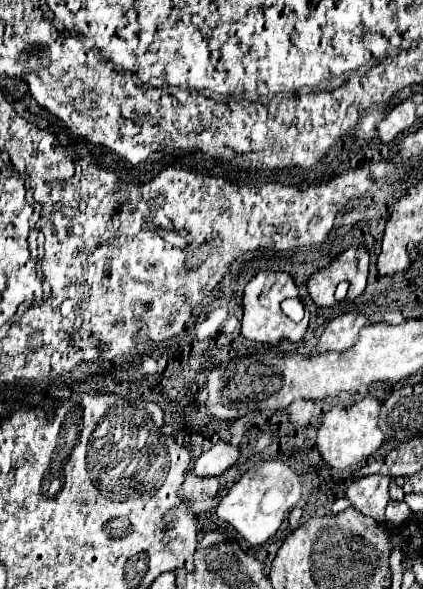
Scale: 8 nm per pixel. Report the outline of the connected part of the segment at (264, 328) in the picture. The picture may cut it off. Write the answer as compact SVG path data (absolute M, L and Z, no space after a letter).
M259 272L251 278L251 282L245 288L245 296L243 296L243 326L241 326L241 334L249 340L257 340L257 342L269 342L269 344L277 344L279 340L289 340L289 342L299 342L309 326L309 313L306 313L301 322L293 322L289 320L283 310L281 310L281 302L285 298L291 296L299 296L295 280L291 278L291 274L287 272Z

